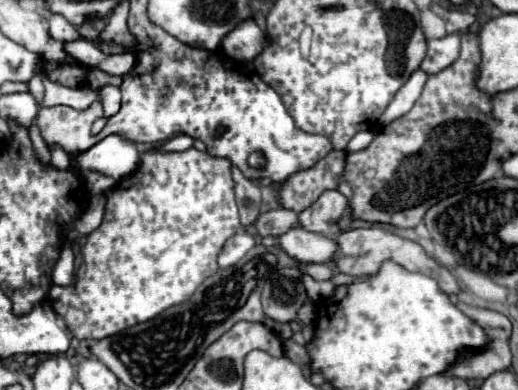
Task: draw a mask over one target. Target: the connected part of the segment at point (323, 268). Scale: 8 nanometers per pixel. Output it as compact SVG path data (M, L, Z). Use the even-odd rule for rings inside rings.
M306 264L304 268L300 268L302 274L310 274L314 280L330 280L334 276L332 268L326 266L326 264Z

